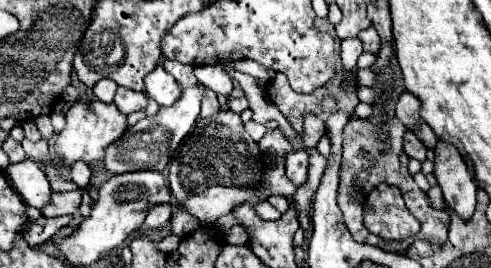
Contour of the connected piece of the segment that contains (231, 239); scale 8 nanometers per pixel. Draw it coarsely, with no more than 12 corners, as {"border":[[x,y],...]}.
{"border":[[232,227],[226,233],[226,243],[246,245],[248,233],[242,227]]}

